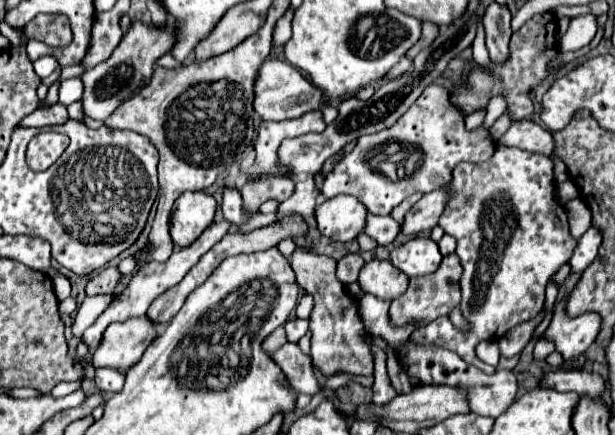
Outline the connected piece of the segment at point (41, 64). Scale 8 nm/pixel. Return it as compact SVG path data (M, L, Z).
M42 57L42 59L38 59L38 61L34 61L34 71L38 73L38 77L48 77L52 71L54 71L54 67L58 65L56 63L56 59L52 61L54 57Z

